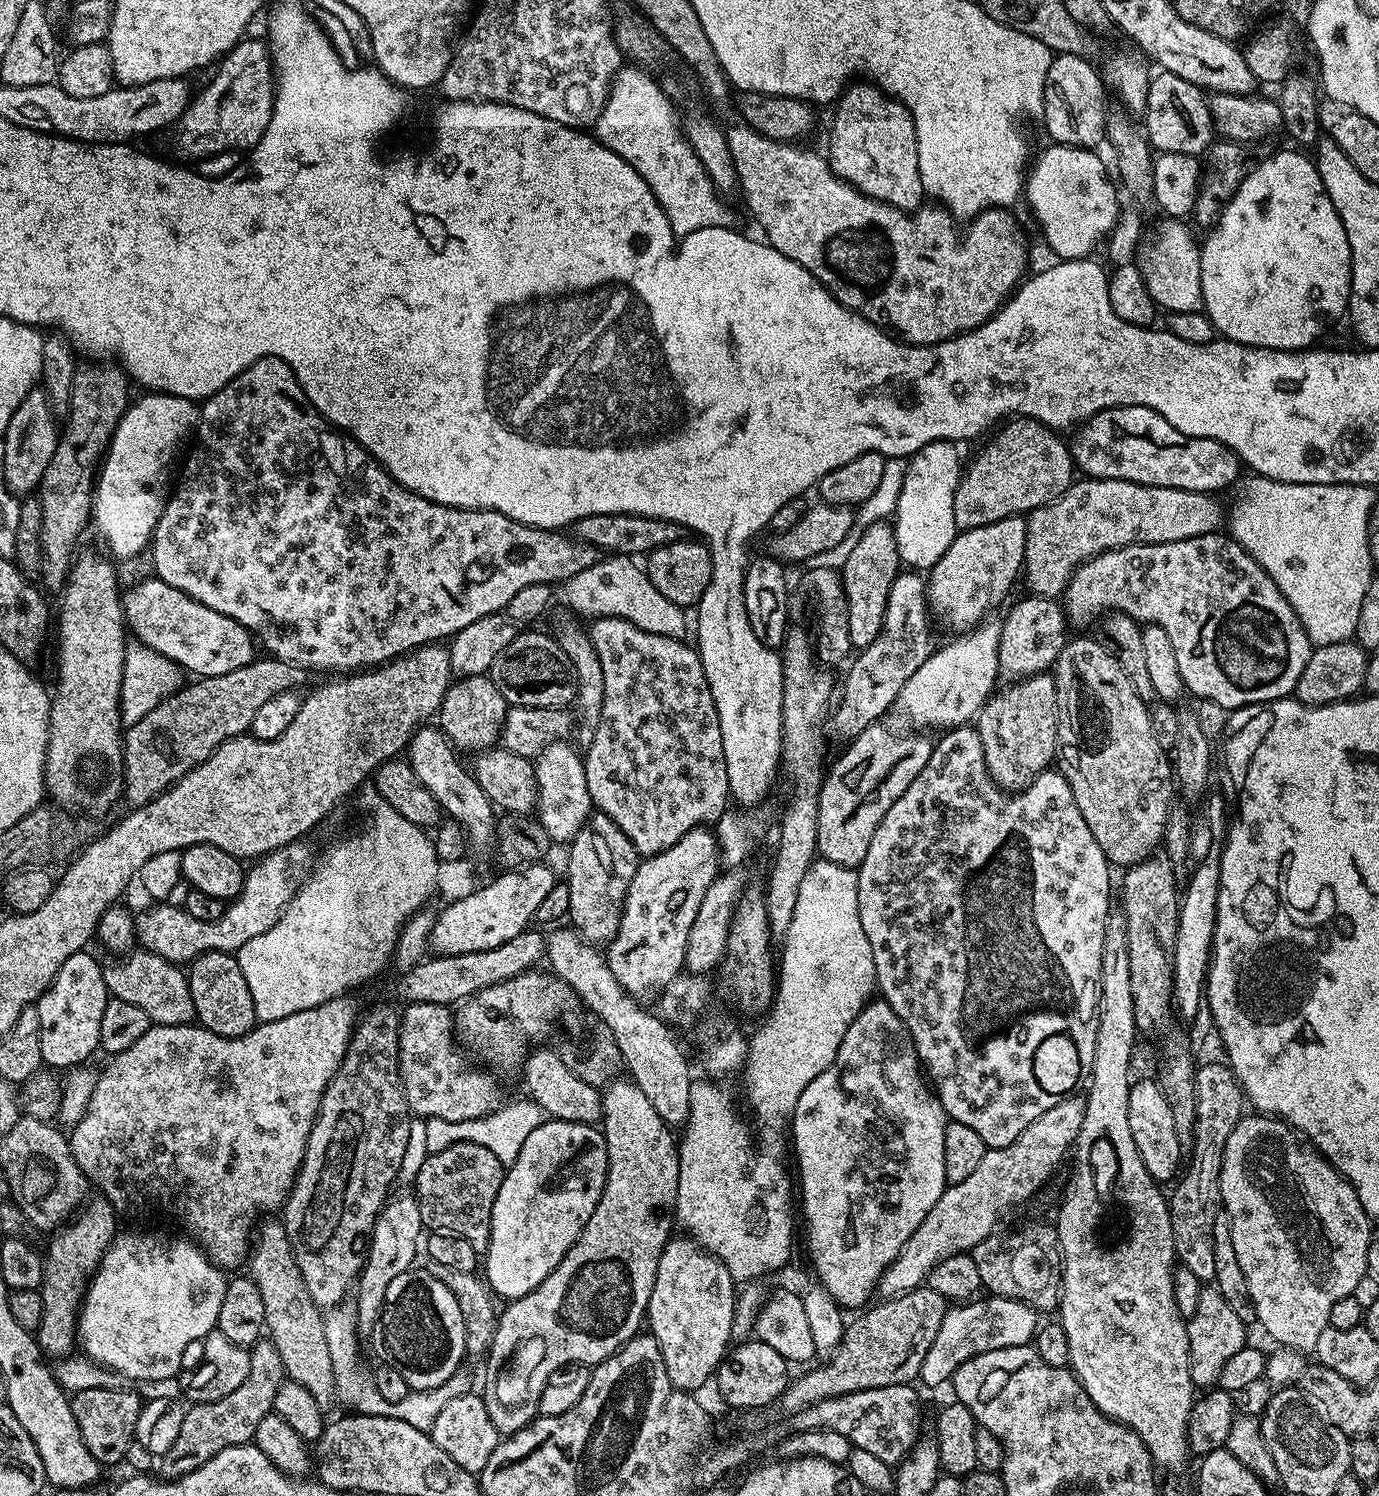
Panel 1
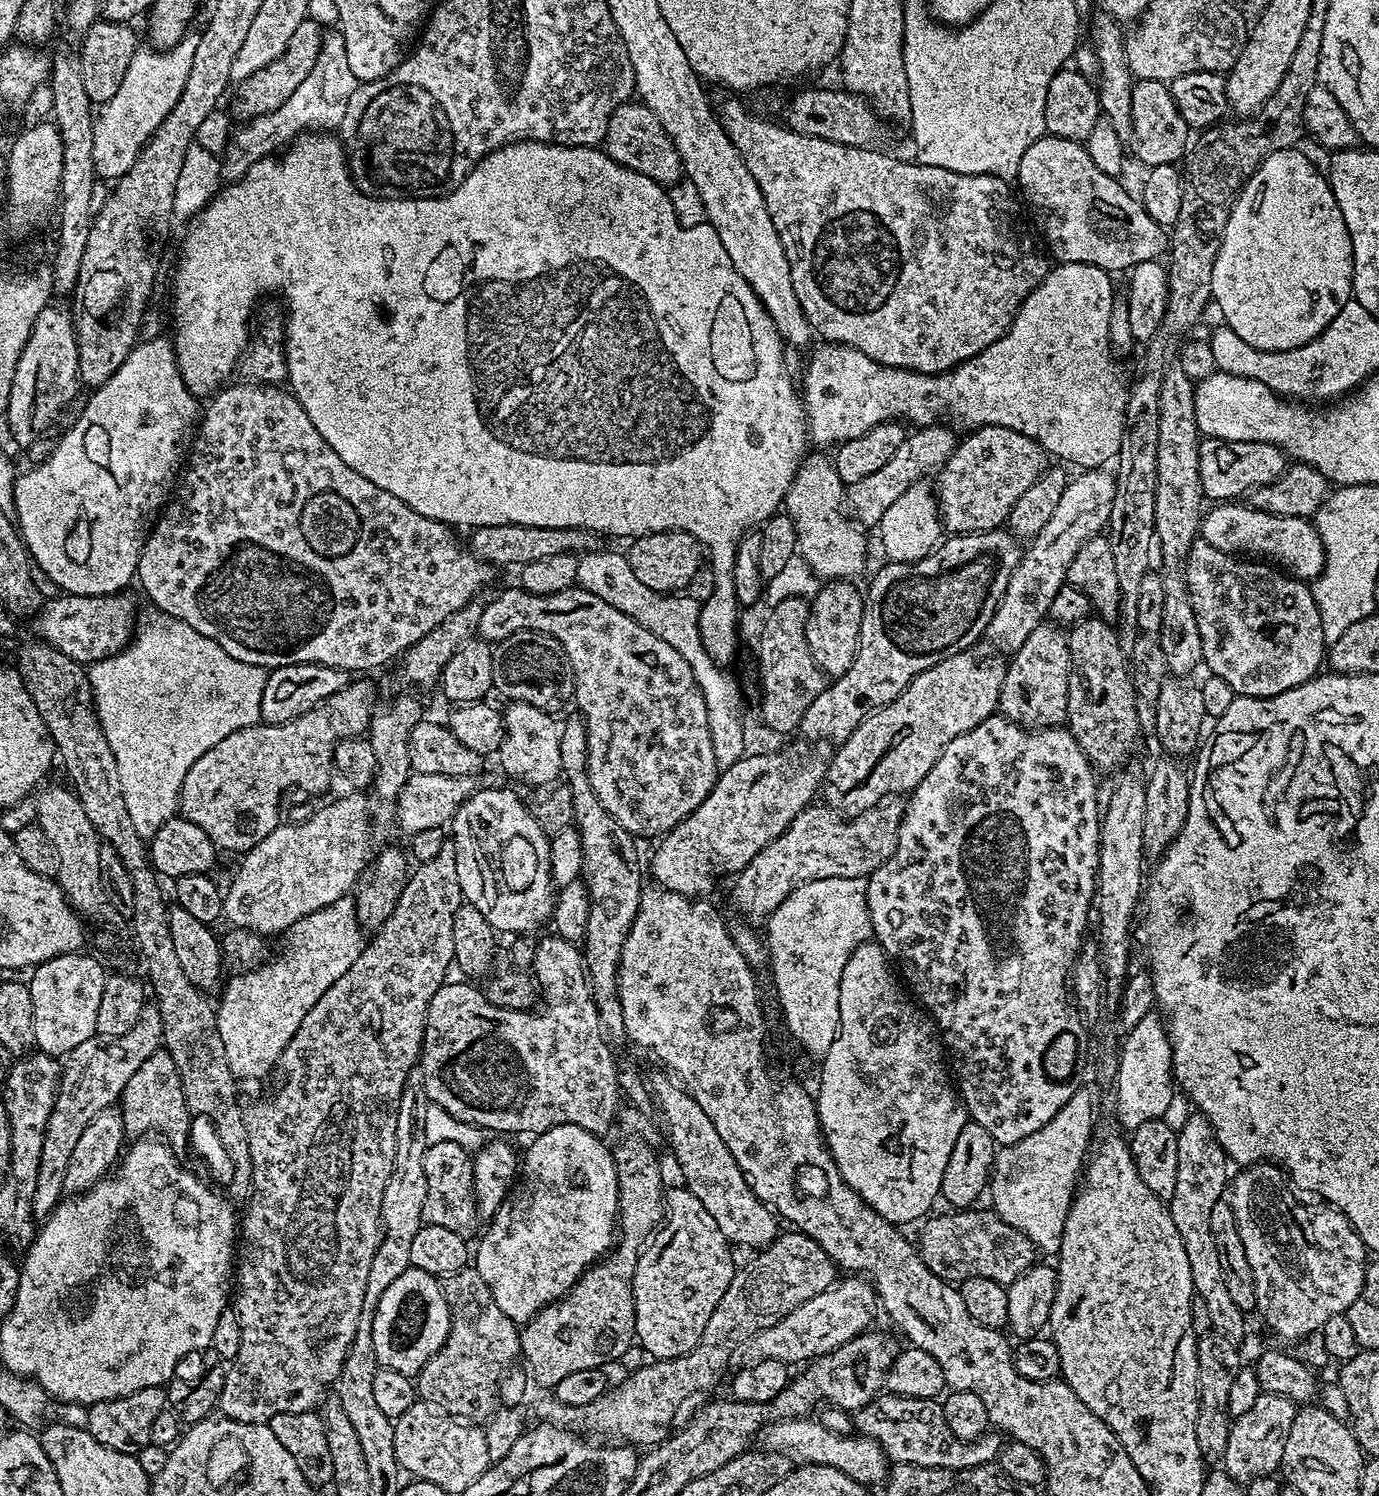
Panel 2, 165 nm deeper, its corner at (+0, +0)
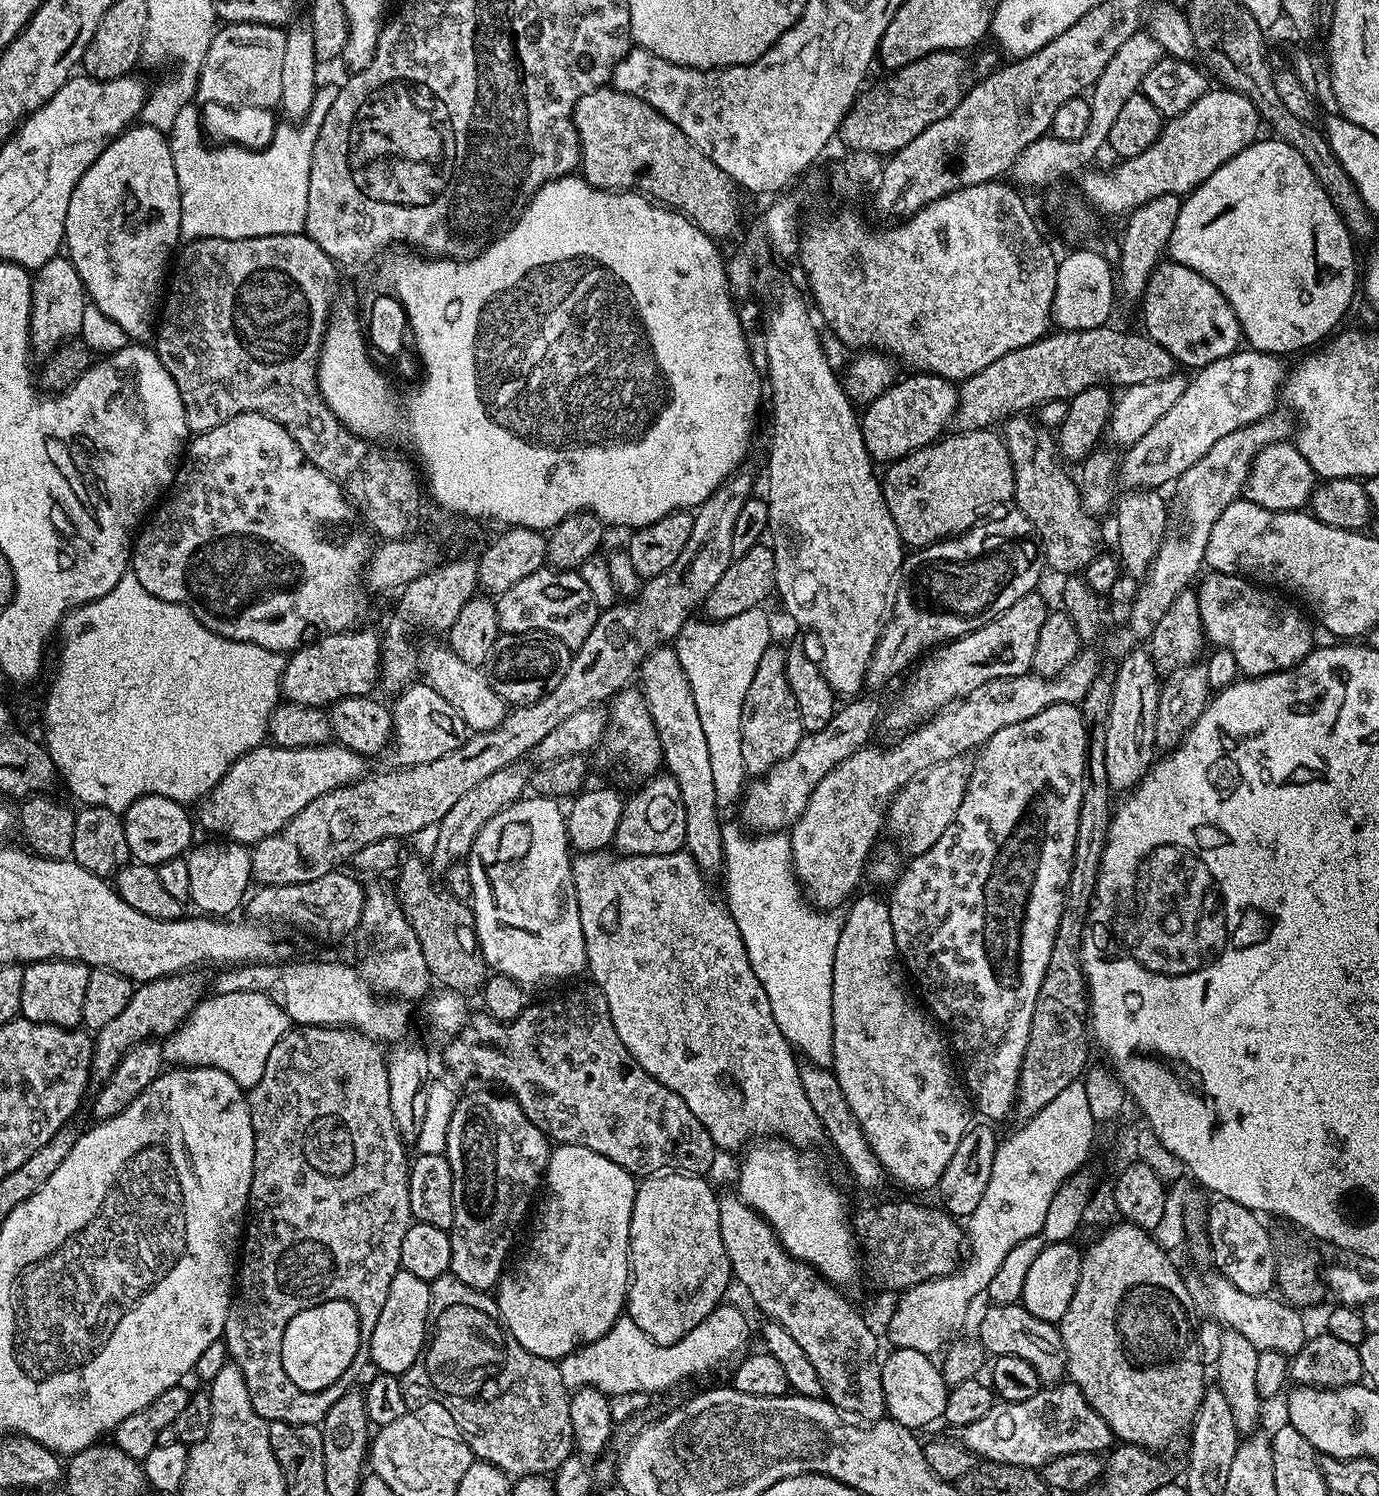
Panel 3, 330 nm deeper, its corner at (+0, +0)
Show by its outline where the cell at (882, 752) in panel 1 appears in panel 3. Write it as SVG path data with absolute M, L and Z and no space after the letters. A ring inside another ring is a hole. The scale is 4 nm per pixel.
M1035 591L1018 598L1018 602L1010 606L1010 610L986 622L986 626L960 637L959 640L945 643L932 654L934 656L929 655L929 660L925 659L919 665L921 668L905 686L904 697L889 712L887 709L883 713L883 727L888 727L895 734L903 734L923 724L939 708L953 704L962 696L969 696L971 692L978 690L978 686L994 678L1029 675L1034 662L1034 646L1038 646L1038 633L1050 611L1050 605L1040 595L1039 591Z

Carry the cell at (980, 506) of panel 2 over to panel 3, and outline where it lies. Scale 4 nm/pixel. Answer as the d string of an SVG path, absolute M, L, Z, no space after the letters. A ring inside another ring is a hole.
M996 430L960 432L955 435L945 435L925 448L917 448L901 460L893 460L887 465L885 472L888 473L883 473L882 487L890 518L894 518L900 539L909 549L926 548L929 544L938 544L955 534L967 532L977 523L976 511L979 508L987 504L1004 504L1007 500L1009 503L1014 497L1014 466L1003 435Z

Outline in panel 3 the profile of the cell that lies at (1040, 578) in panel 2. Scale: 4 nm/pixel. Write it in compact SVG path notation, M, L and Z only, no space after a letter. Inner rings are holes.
M1237 350L1229 354L1226 358L1218 358L1218 362L1210 362L1204 368L1199 369L1189 379L1186 390L1182 394L1182 398L1178 398L1178 402L1174 402L1174 406L1170 406L1170 410L1166 410L1166 414L1162 418L1158 418L1158 422L1154 422L1154 426L1150 426L1150 430L1146 430L1146 434L1142 434L1142 438L1138 442L1127 445L1126 454L1123 453L1119 457L1118 463L1118 480L1128 490L1160 490L1163 489L1163 484L1171 485L1179 480L1182 474L1186 474L1186 470L1190 470L1190 466L1194 466L1194 462L1198 462L1198 458L1202 458L1206 454L1206 450L1210 450L1210 446L1214 446L1214 442L1218 442L1218 438L1226 438L1226 434L1234 434L1234 430L1238 430L1242 426L1254 423L1255 420L1260 420L1263 416L1269 415L1273 411L1272 406L1276 400L1278 402L1278 393L1281 391L1284 377L1286 375L1286 364L1284 364L1279 355L1271 352L1257 352L1255 350Z

